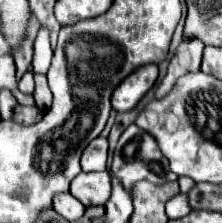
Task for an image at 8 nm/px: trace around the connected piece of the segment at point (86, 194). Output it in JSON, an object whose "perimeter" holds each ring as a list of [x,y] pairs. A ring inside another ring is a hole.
{"perimeter":[[[81,172],[71,182],[71,194],[85,206],[105,204],[111,196],[111,176],[103,172]]]}

